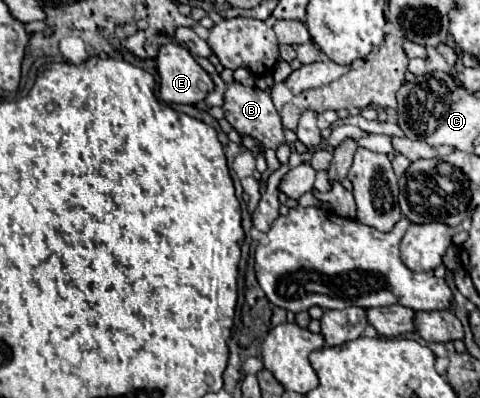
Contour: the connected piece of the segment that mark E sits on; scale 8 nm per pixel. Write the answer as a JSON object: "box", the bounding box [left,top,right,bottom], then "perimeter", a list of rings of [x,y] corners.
{"box":[157,42,215,104],"perimeter":[[[177,42],[159,48],[157,72],[161,76],[159,98],[167,104],[199,104],[215,90],[211,76]]]}

